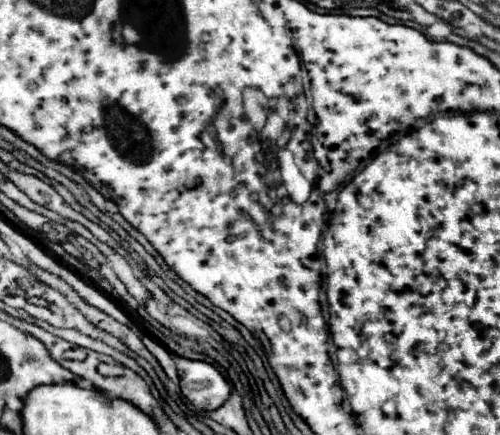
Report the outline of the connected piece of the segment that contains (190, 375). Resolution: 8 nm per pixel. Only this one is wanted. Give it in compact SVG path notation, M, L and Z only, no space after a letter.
M174 355L174 361L178 367L180 389L196 409L214 411L226 403L230 385L214 365L206 361L184 359L178 355Z

